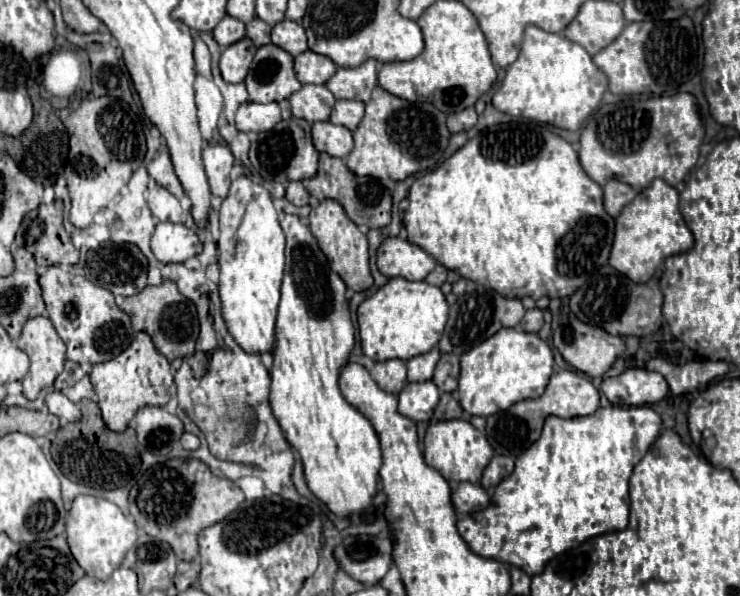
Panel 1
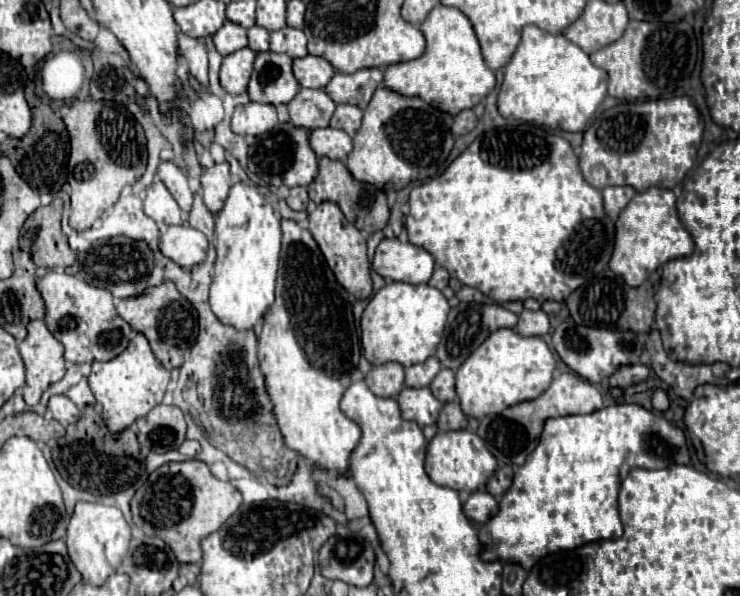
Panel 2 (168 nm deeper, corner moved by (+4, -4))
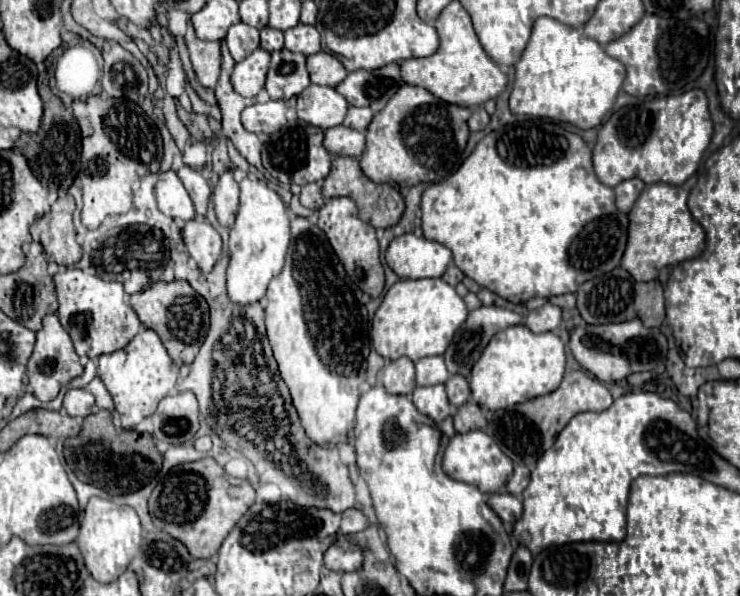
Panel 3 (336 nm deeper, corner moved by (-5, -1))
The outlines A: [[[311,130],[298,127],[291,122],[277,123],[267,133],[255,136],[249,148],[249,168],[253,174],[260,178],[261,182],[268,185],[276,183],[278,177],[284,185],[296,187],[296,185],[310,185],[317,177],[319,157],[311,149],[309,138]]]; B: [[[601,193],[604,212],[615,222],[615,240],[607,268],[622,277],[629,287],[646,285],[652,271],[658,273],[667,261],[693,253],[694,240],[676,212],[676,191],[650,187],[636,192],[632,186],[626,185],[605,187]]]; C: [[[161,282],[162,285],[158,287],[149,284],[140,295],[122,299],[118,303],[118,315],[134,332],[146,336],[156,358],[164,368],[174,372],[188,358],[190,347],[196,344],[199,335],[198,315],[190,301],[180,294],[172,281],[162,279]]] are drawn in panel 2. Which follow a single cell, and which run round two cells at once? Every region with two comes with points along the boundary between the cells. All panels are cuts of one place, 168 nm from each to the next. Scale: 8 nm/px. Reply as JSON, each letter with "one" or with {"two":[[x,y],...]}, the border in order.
{"A":"one","B":{"two":[[637,192],[618,214],[615,222]]},"C":"one"}

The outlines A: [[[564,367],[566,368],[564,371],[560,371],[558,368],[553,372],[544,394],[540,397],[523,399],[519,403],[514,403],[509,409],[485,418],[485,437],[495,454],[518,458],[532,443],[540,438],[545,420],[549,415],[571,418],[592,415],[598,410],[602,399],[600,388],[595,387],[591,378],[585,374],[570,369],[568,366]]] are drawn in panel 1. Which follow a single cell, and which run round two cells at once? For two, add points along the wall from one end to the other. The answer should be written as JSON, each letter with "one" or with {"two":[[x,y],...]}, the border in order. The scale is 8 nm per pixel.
{"A":"one"}

